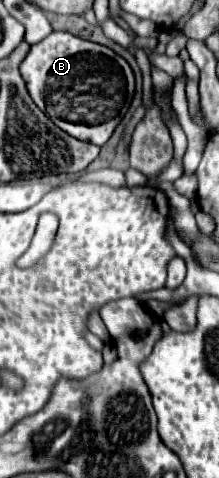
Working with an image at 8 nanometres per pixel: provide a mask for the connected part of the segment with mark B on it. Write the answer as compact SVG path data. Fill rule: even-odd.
M52 32L34 44L20 72L34 104L58 128L96 146L106 144L134 98L134 72L128 62L114 50L70 32Z

